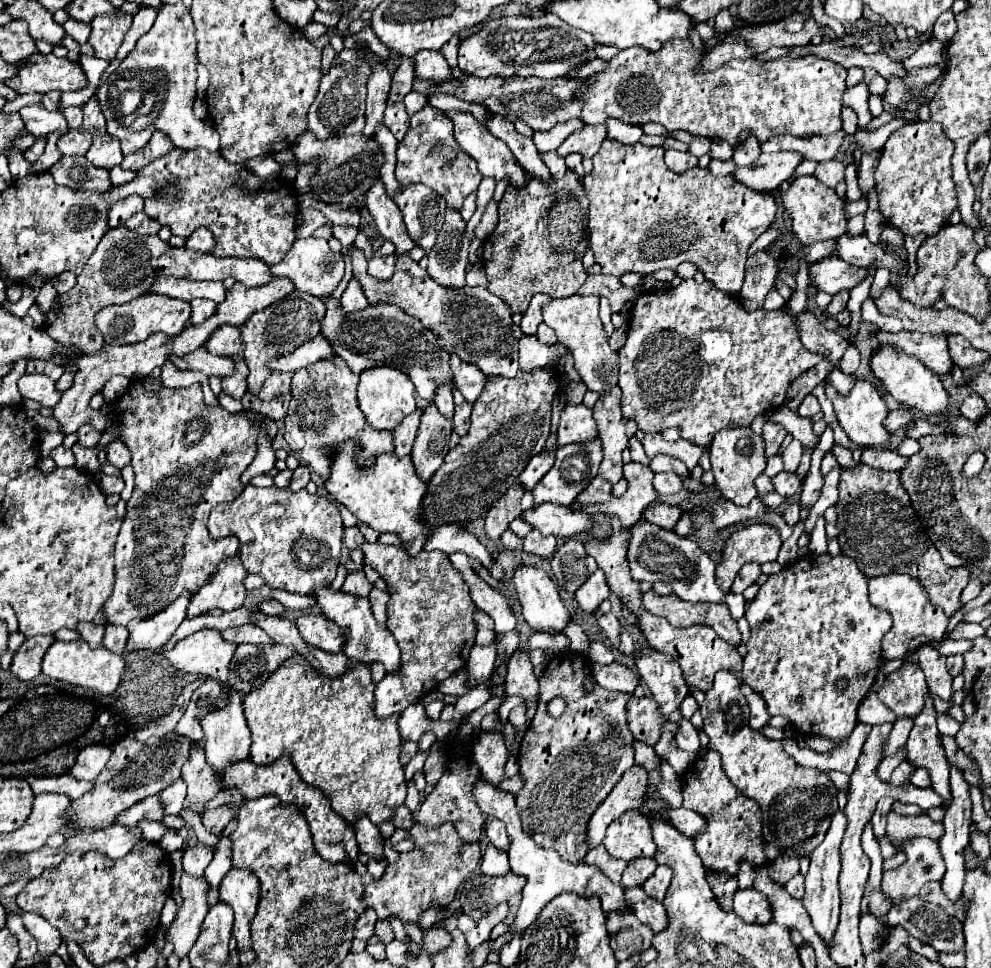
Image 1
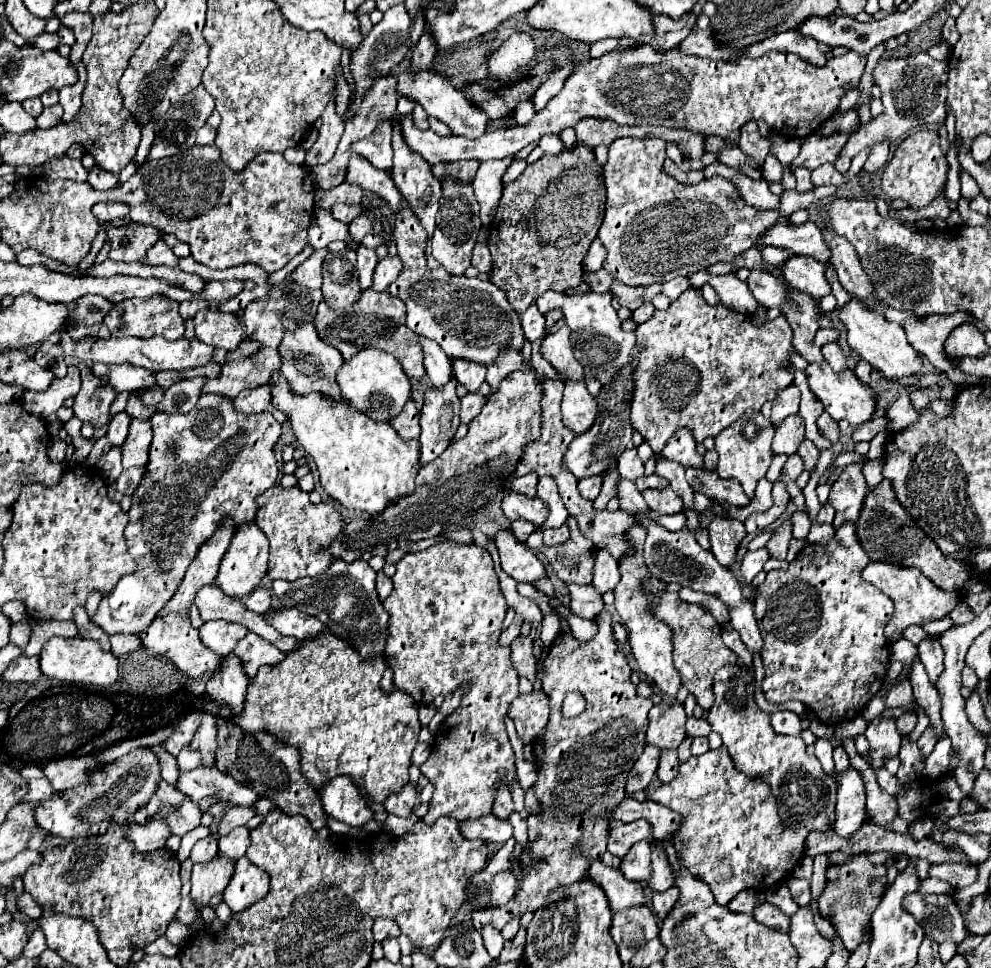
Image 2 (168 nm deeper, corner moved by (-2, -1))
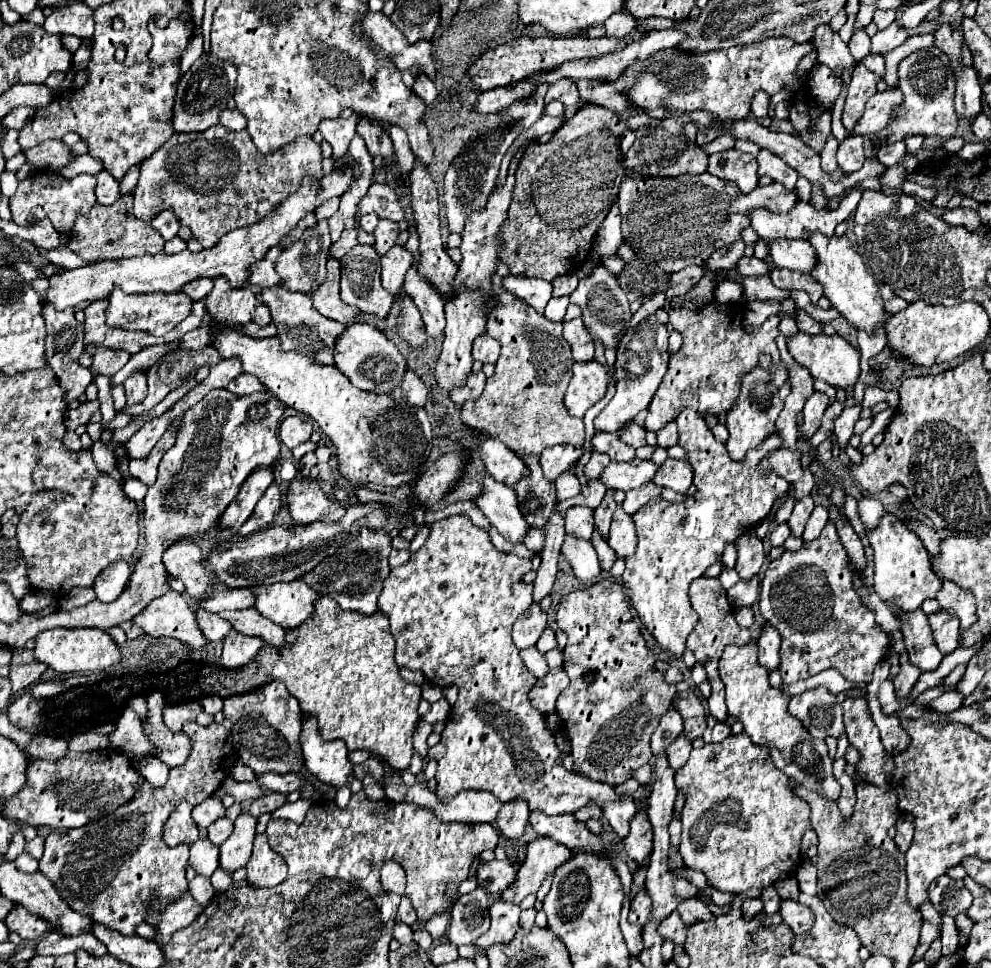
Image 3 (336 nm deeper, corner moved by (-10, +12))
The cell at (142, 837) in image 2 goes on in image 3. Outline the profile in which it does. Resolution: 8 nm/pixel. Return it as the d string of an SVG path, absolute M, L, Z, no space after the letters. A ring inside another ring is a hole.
M182 802L176 806L172 816L168 818L164 826L164 842L168 846L178 844L194 844L198 840L198 826L190 816L192 806L188 802Z

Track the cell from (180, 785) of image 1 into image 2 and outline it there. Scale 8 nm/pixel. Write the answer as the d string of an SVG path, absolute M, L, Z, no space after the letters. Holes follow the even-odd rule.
M186 747L180 755L178 755L178 769L180 771L188 771L188 769L194 769L200 765L200 755L190 751L190 747Z

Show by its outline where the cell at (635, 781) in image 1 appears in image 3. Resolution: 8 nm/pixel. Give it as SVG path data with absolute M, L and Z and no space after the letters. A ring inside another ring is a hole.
M670 706L664 712L664 716L662 716L662 720L660 720L658 728L656 728L656 732L652 734L652 752L658 754L660 750L664 750L668 744L674 742L674 738L678 734L682 734L682 730L684 730L684 720L682 720L680 712L674 706Z

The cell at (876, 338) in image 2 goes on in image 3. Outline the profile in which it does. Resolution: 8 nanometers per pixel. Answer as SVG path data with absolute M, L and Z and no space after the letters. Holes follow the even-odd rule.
M804 234L804 240L808 240L816 252L816 266L812 268L810 276L824 286L824 296L832 302L832 306L838 308L854 328L872 332L876 324L884 326L890 314L884 312L884 300L880 296L878 284L868 272L862 256L852 248L850 240L846 236L828 238L824 234Z

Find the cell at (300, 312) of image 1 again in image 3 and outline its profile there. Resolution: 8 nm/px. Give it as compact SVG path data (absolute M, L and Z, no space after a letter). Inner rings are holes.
M318 220L312 228L306 228L300 240L290 244L282 250L282 256L276 262L276 272L284 278L284 286L288 290L304 290L306 294L314 294L316 286L326 278L326 260L328 260L328 248L330 248L330 226L328 220Z

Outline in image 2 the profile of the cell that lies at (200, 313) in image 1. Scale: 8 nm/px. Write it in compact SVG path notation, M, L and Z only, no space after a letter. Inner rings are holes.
M200 299L182 301L182 303L180 303L180 315L182 315L182 319L192 319L192 317L196 315L196 311L206 309L206 307L208 307L208 303L204 303L204 301L200 301Z

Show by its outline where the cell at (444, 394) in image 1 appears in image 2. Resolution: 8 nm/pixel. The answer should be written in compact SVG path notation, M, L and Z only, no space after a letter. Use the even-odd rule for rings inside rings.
M420 337L422 349L424 349L424 367L432 381L434 389L442 389L446 383L452 381L452 361L440 351L438 343L432 343L430 339Z

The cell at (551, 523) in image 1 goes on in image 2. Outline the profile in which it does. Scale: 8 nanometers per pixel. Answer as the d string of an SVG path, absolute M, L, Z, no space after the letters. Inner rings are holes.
M512 491L504 493L502 509L510 521L526 519L526 521L534 523L536 527L542 527L548 517L548 505L542 499L538 499L538 497L524 499L520 493L512 493Z

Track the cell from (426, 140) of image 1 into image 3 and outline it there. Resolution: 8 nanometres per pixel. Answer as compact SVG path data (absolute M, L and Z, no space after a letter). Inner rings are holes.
M420 70L420 74L416 76L416 82L414 82L412 90L414 90L416 94L420 94L420 98L424 98L426 106L428 106L428 104L432 104L432 102L436 100L436 96L438 96L434 82L432 82L432 80L422 72L422 70Z

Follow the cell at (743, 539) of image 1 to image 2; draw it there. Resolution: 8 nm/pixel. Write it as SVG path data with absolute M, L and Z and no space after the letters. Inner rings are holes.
M784 521L770 537L770 541L766 543L766 549L770 553L772 559L786 559L786 551L788 551L788 541L792 539L792 523Z

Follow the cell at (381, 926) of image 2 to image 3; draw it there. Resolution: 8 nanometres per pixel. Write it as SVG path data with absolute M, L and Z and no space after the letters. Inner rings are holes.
M402 898L398 908L398 920L404 924L412 924L416 920L416 910L412 908L412 902L408 898Z

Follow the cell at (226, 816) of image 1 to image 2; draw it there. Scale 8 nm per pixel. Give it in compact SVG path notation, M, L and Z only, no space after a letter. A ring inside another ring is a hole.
M232 805L232 807L228 807L228 809L222 813L220 821L216 823L216 833L222 837L222 835L226 835L228 831L232 831L232 829L238 827L238 825L246 825L246 823L250 821L250 817L254 817L254 815L256 815L254 807Z

